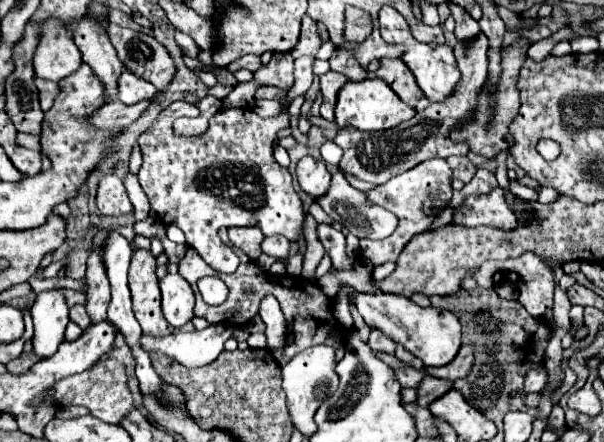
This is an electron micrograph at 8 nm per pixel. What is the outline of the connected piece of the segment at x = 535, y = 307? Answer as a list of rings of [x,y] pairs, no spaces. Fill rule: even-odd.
[[[524,252],[522,256],[514,258],[514,260],[504,260],[504,262],[484,262],[472,276],[478,286],[482,288],[490,288],[496,286],[498,282],[510,280],[512,284],[518,284],[520,292],[518,301],[528,310],[528,314],[532,316],[544,316],[546,310],[552,308],[554,304],[554,278],[552,278],[552,270],[544,264],[544,260],[540,260],[534,252]]]

